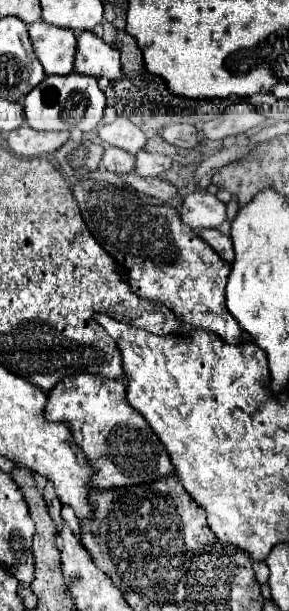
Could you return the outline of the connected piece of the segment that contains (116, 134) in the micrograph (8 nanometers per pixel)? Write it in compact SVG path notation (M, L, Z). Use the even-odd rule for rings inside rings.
M122 116L116 118L112 124L100 126L98 128L98 138L104 140L106 144L122 148L122 150L126 150L130 154L136 154L146 144L144 132L136 124L132 124L130 120L122 118Z

